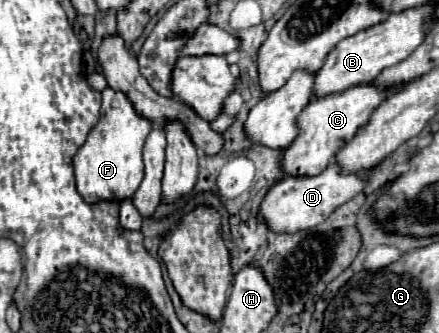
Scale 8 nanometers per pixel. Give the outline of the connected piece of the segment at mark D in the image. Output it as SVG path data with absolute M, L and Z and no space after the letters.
M331 162L317 176L285 176L277 182L261 202L259 218L265 220L273 232L299 232L313 228L329 218L329 214L341 204L357 196L369 180L369 172L341 172L341 166Z

